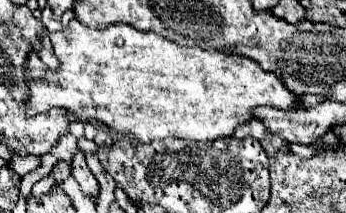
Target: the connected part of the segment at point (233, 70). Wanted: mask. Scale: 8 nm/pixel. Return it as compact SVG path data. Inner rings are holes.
M72 20L62 32L54 32L48 34L54 46L54 54L60 60L60 68L58 70L48 70L40 58L32 52L28 62L26 62L26 78L30 78L30 100L26 104L26 112L28 116L46 112L50 108L66 108L70 114L74 114L78 120L86 122L86 120L96 120L100 124L110 126L114 132L118 134L134 134L140 142L150 144L152 140L164 140L164 138L184 138L184 140L198 140L198 142L210 142L222 136L232 136L234 130L246 122L250 122L254 118L254 108L258 106L272 106L278 110L294 110L294 108L302 108L300 106L300 98L296 94L292 94L280 80L278 76L274 76L274 72L264 72L260 68L260 64L256 60L248 60L248 56L240 56L240 54L232 54L232 52L222 52L222 50L204 50L204 48L188 48L188 46L178 46L170 40L166 40L164 36L158 36L154 32L140 32L136 28L130 28L128 24L110 24L110 28L86 28L84 24L80 24L78 20Z

